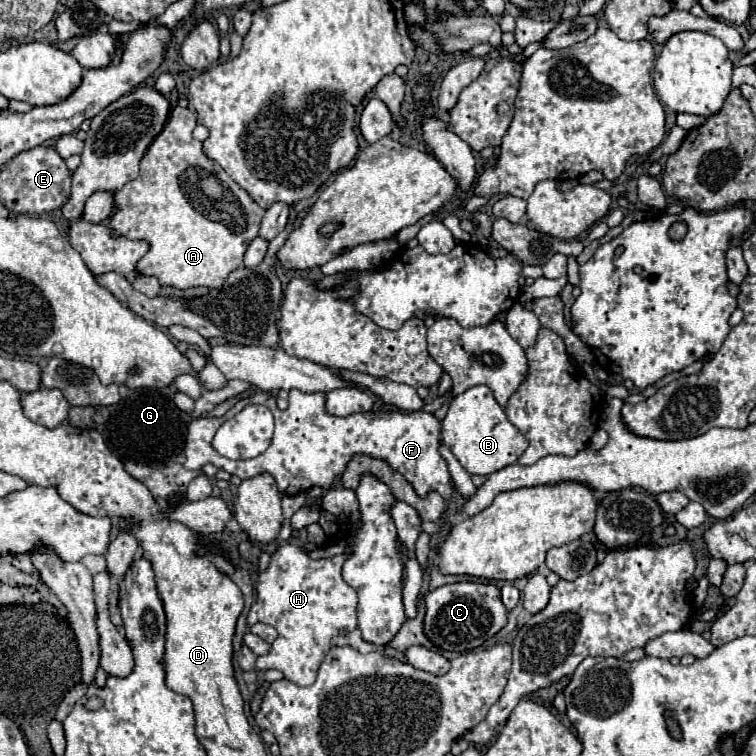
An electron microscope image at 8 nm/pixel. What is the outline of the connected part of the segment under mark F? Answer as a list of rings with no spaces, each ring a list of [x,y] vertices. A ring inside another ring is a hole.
[[[289,390],[289,408],[279,410],[275,404],[275,396],[267,392],[257,392],[247,398],[241,398],[233,408],[229,408],[221,418],[199,418],[193,420],[187,434],[185,448],[185,468],[201,470],[205,464],[213,464],[217,468],[227,470],[229,474],[239,476],[241,480],[253,478],[257,474],[271,474],[279,486],[281,494],[299,494],[301,490],[309,490],[311,486],[329,488],[337,476],[341,476],[347,468],[347,462],[355,454],[367,454],[371,458],[385,460],[395,472],[403,474],[405,480],[415,488],[419,498],[425,498],[429,492],[439,492],[445,500],[453,494],[451,474],[447,470],[445,458],[439,454],[439,434],[441,420],[437,420],[429,412],[399,412],[399,410],[371,410],[353,414],[347,418],[333,416],[325,410],[325,392],[301,392]],[[247,404],[263,404],[271,408],[275,416],[275,434],[269,448],[257,458],[249,460],[229,460],[211,446],[211,440],[217,428],[235,416]]]

